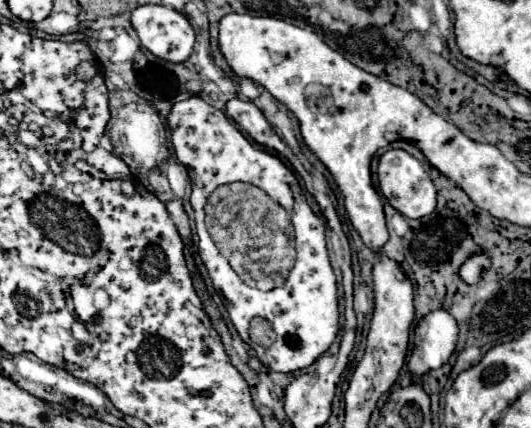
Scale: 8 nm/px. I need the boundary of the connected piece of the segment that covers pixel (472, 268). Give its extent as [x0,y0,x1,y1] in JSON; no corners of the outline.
[461,254,489,284]

